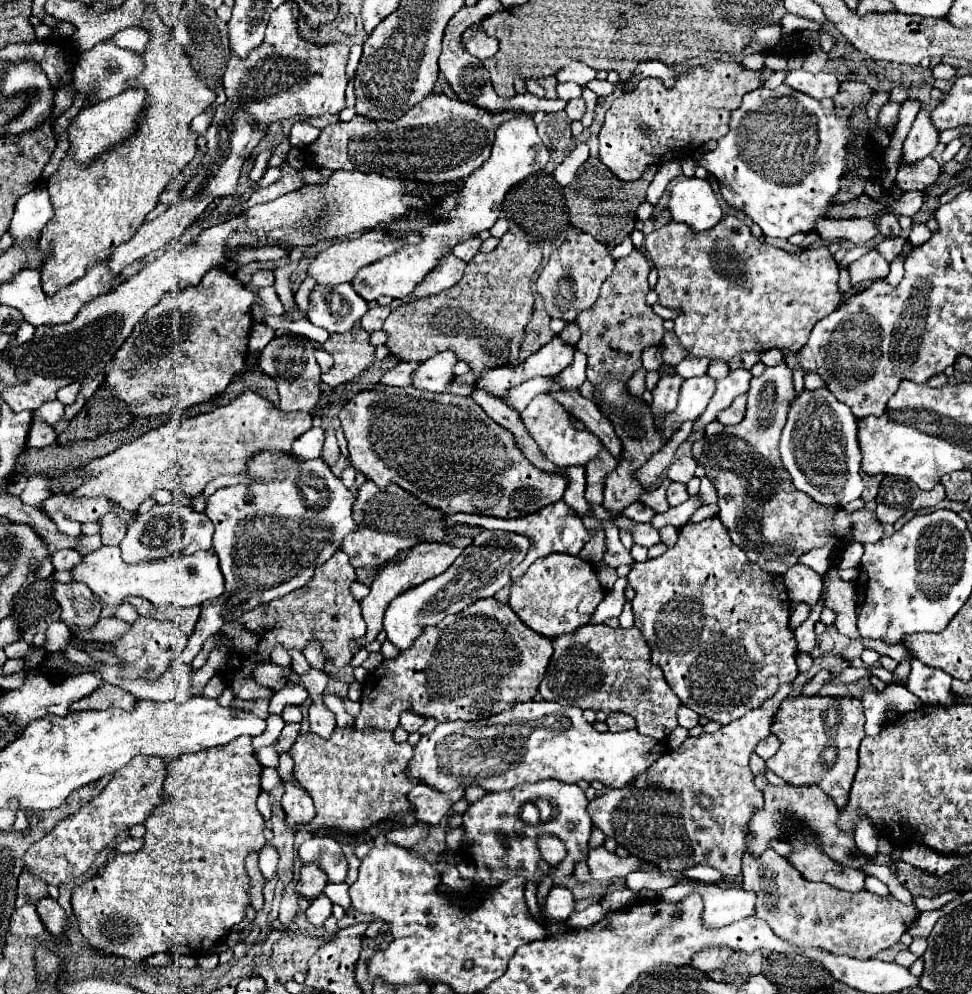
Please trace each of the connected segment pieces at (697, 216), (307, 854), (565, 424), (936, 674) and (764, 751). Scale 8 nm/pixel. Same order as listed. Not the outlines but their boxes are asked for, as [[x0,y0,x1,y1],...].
[[669,177,723,231],[299,835,345,883],[521,393,603,469],[905,659,955,707],[755,735,781,761]]

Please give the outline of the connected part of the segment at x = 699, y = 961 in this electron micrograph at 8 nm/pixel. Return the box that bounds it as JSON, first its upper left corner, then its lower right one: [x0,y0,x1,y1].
[691,949,731,973]

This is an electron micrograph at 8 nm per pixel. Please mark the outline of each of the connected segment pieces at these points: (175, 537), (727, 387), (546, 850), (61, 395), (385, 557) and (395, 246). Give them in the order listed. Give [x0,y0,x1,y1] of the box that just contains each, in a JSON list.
[[121,501,213,563],[691,369,751,437],[539,835,565,865],[57,381,81,405],[341,479,467,569],[307,231,405,287]]

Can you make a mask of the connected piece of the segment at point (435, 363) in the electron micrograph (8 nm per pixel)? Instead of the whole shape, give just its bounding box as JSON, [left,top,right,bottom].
[413,351,457,393]

